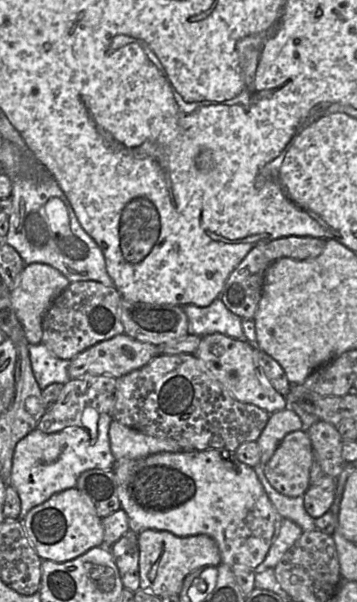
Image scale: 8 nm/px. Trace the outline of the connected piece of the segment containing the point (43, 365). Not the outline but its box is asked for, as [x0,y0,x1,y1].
[29,343,71,389]

